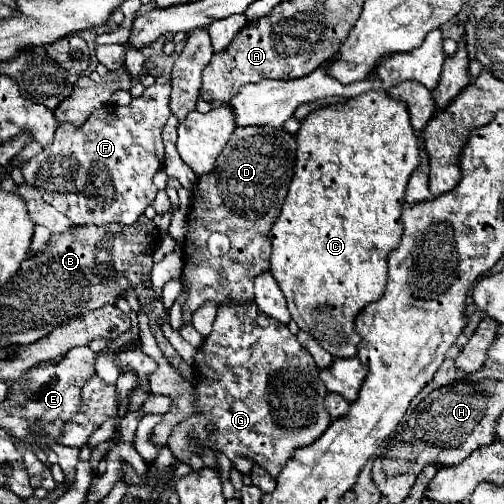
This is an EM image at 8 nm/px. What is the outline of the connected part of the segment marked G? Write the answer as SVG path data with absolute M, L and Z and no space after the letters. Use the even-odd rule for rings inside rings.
M253 303L253 305L221 305L221 307L219 307L219 311L217 311L217 319L215 319L215 323L213 323L213 333L211 333L211 335L203 341L203 345L199 347L199 353L197 353L197 357L195 357L195 365L193 365L193 369L195 369L195 385L197 385L197 407L201 407L203 413L185 419L183 423L176 425L171 432L189 433L189 439L191 439L189 440L189 448L187 447L186 450L184 450L182 438L178 439L169 436L170 449L172 439L180 441L174 444L175 447L173 450L176 452L174 455L186 464L189 463L191 455L199 455L199 447L207 447L207 449L211 449L211 451L225 453L225 455L229 457L233 469L237 469L239 473L251 473L251 467L253 467L253 465L259 465L259 467L267 469L269 475L277 477L277 475L281 473L281 467L293 457L293 451L295 451L295 449L311 445L311 443L317 441L317 439L325 433L325 429L331 425L331 415L329 415L329 411L323 407L323 401L325 401L325 397L327 397L329 391L325 389L325 383L319 379L319 369L317 369L313 357L309 355L307 349L303 349L303 347L299 345L299 341L295 339L295 335L293 335L285 325L273 321L271 317L265 317L265 315L257 309L255 303ZM207 423L215 423L215 425L219 427L215 435L207 435L207 431L205 431L205 425L207 425Z

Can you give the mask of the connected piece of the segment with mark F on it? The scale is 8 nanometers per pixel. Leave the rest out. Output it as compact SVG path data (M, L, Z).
M157 77L155 85L147 87L141 97L133 99L127 107L113 105L113 111L105 115L93 115L81 129L57 127L53 145L43 149L39 155L29 159L21 169L29 185L37 187L43 199L57 211L67 215L75 225L133 225L139 215L153 203L158 189L153 185L153 175L163 167L165 147L161 141L161 131L169 119L169 77Z

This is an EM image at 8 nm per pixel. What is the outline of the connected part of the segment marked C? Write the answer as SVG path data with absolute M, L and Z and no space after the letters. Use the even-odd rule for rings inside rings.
M371 91L369 95L359 95L359 97L343 103L343 105L329 105L329 107L323 107L319 111L313 111L303 121L303 125L295 137L297 137L295 175L293 175L293 181L289 185L289 193L285 197L285 203L281 207L281 215L277 217L273 229L269 231L269 239L271 239L271 247L273 247L269 273L275 277L277 285L281 287L281 291L287 299L289 313L291 313L293 321L299 325L299 329L309 333L327 353L335 355L335 359L339 359L339 355L343 359L347 359L347 357L357 355L357 345L361 341L361 335L357 335L357 331L355 331L355 317L363 311L365 305L381 299L383 289L387 285L387 255L389 255L389 251L393 251L399 245L399 239L403 233L401 209L405 203L407 181L419 165L419 139L417 139L417 135L409 123L409 113L407 113L405 105L401 105L401 101L393 101L391 97L387 97L385 91Z

